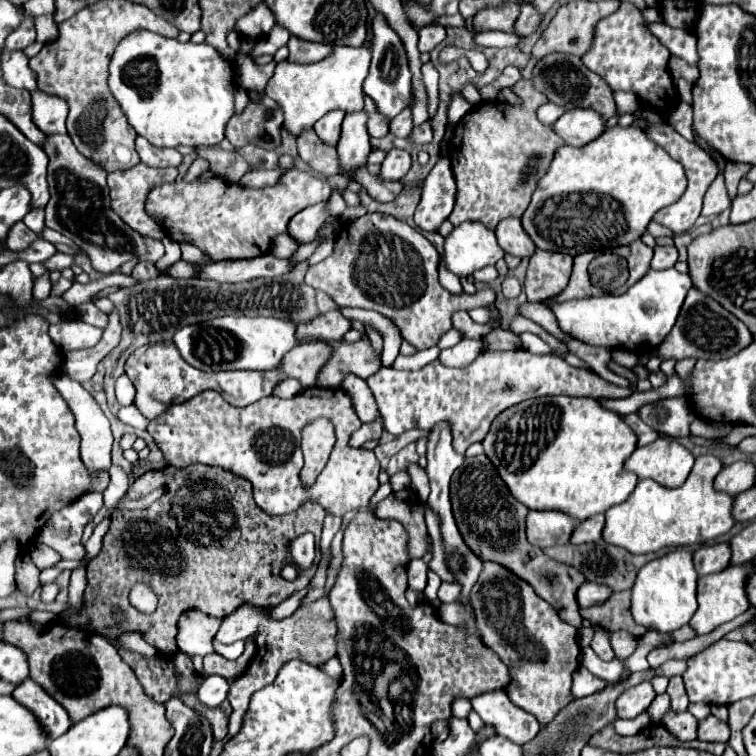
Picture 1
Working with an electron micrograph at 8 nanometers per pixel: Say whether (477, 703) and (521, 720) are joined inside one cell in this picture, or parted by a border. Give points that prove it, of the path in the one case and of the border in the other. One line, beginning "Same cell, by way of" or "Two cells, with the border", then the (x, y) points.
Same cell, by way of (516, 724)

